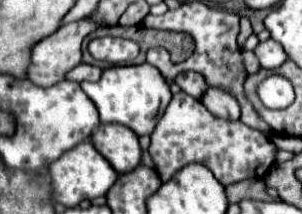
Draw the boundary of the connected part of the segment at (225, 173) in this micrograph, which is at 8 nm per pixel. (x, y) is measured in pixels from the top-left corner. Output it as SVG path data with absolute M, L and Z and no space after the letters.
M190 95L172 97L150 137L152 143L148 151L164 183L170 181L170 177L174 177L188 163L206 165L222 185L230 185L250 177L264 177L274 163L276 151L276 145L266 135L262 135L262 131L252 129L242 121L230 121L212 115L198 99Z

